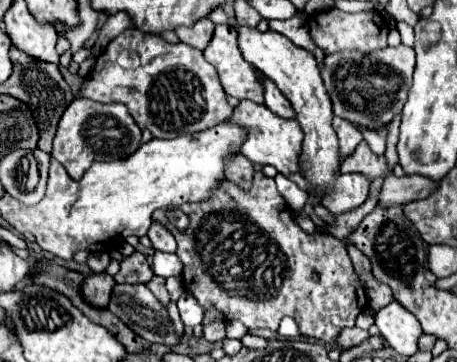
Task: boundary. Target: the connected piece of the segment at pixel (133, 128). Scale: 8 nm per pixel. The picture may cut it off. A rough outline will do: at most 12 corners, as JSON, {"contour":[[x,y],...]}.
{"contour":[[76,97],[64,111],[52,157],[72,179],[94,161],[140,145],[124,105]]}

